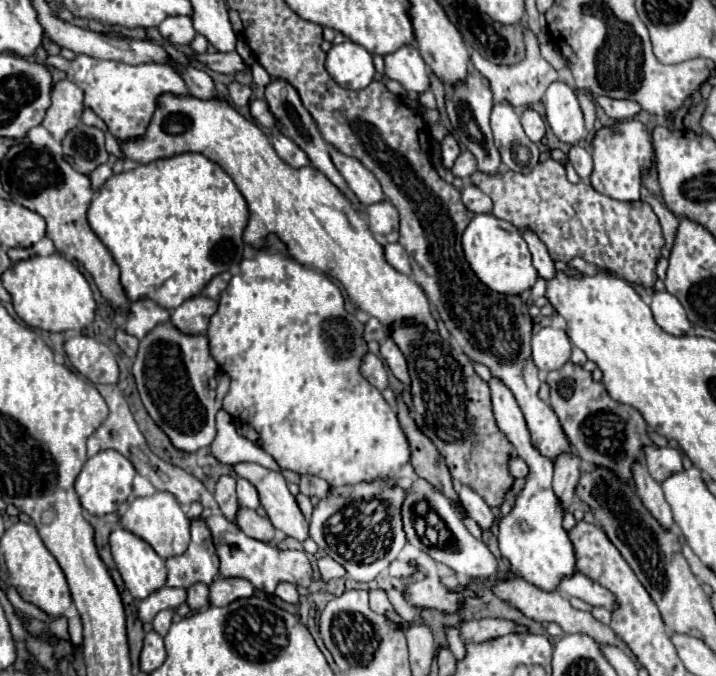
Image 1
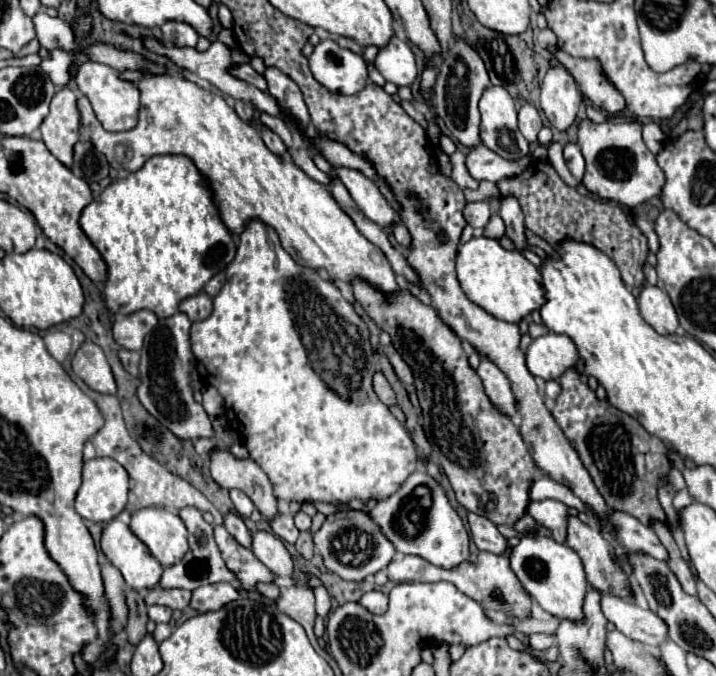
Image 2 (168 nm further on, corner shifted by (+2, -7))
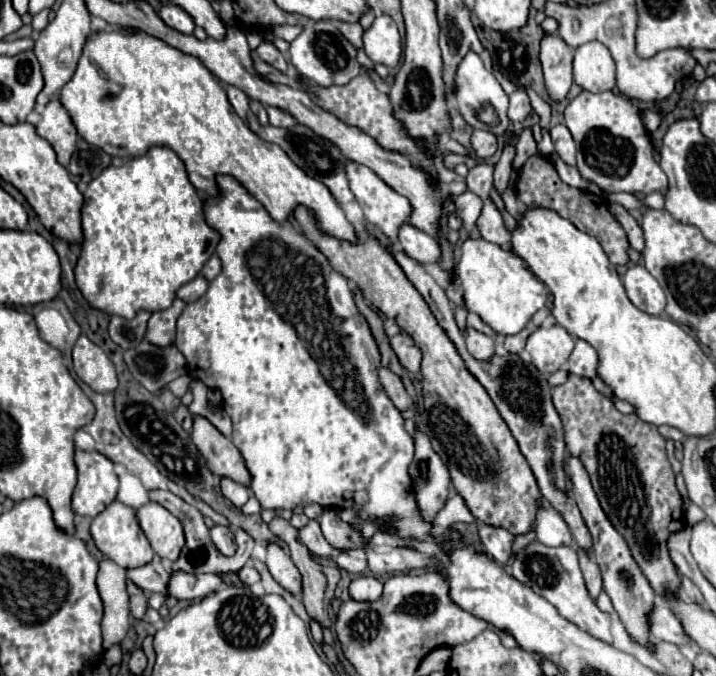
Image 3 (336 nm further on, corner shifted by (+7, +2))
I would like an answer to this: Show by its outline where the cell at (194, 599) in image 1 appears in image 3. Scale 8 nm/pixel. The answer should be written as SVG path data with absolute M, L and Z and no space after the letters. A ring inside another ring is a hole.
M155 556L149 564L139 566L139 568L129 568L127 578L133 580L141 590L149 592L161 592L167 594L165 582L169 580L169 570L163 566L159 556Z

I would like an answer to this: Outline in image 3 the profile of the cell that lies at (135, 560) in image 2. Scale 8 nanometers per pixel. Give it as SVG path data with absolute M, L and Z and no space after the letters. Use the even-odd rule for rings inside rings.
M119 500L111 502L99 516L93 518L93 522L91 522L91 536L93 536L95 544L97 544L97 548L107 558L111 558L113 562L117 562L123 568L143 566L145 562L151 562L151 558L153 558L153 550L149 546L149 540L145 538L139 522L137 522L135 510L131 506L119 502Z

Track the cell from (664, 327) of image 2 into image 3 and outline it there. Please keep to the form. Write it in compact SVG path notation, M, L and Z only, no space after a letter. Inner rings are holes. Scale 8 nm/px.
M633 264L623 276L623 286L629 300L647 314L661 314L665 310L665 292L645 266Z

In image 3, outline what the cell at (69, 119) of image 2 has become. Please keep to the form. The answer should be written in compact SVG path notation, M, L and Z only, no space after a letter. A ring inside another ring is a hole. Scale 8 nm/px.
M51 100L45 106L41 114L41 122L37 124L37 134L41 134L53 146L59 164L67 168L71 154L75 150L77 130L67 110L59 104L59 100Z

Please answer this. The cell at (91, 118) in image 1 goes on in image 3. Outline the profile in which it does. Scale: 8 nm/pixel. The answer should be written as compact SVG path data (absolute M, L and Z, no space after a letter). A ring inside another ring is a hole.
M137 28L93 32L83 46L83 62L79 62L75 76L61 88L59 102L69 112L79 136L105 150L109 156L143 156L153 146L171 148L183 160L191 184L209 196L217 194L215 176L231 174L267 208L271 218L277 222L287 220L297 204L305 204L315 210L321 230L341 240L357 240L353 224L345 218L341 206L329 194L329 188L315 178L309 178L277 144L265 142L251 132L229 104L223 84L219 84L201 60L183 54L155 36Z

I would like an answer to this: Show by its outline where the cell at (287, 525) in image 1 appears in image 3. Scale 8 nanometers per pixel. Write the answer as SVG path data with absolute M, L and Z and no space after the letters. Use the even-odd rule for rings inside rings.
M203 416L193 418L191 440L197 446L197 450L203 454L203 458L205 458L209 470L213 470L213 474L231 478L245 486L249 484L249 470L245 468L245 462L243 462L239 450L207 418L203 418Z

